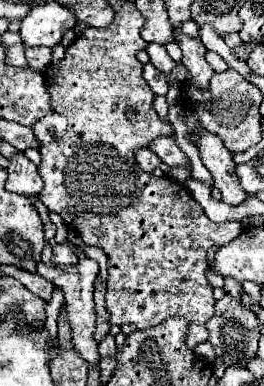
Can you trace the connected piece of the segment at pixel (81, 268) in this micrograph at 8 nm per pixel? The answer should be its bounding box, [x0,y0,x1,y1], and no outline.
[37,259,99,369]

